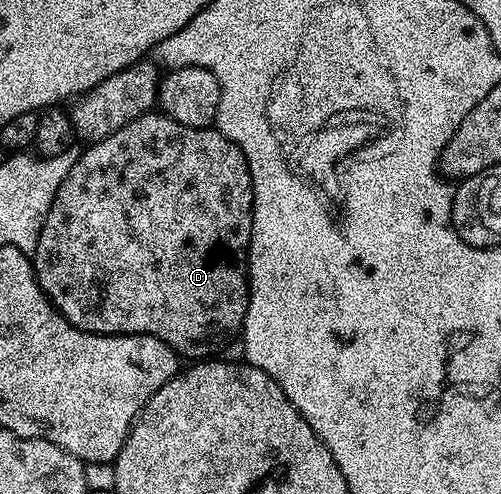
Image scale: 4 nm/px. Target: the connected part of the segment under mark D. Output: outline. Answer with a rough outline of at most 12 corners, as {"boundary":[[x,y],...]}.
{"boundary":[[153,110],[58,186],[76,328],[208,358],[244,326],[252,179]]}

